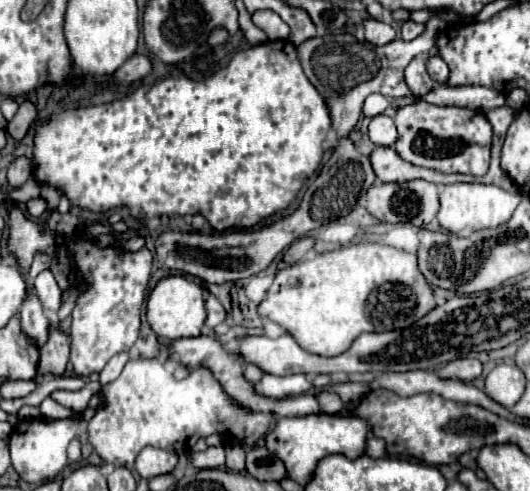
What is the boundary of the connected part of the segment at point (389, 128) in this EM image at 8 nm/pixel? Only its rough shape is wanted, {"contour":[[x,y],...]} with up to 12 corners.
{"contour":[[371,118],[369,138],[377,146],[395,144],[393,118]]}

